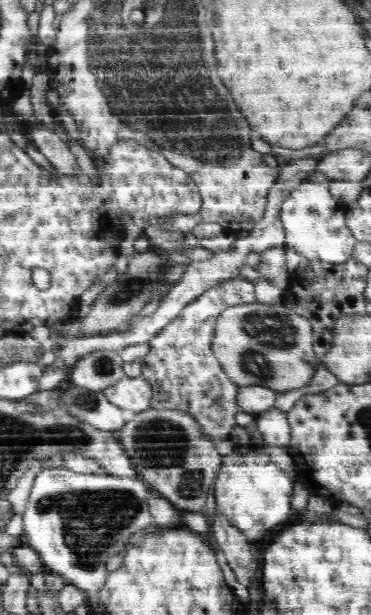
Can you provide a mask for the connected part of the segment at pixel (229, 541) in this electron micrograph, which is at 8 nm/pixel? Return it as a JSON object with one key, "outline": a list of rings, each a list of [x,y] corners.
{"outline":[[[218,510],[213,523],[209,522],[209,530],[213,532],[219,548],[223,550],[237,581],[248,588],[254,576],[258,576],[260,571],[258,559],[254,556],[253,549],[250,550],[250,541],[239,528],[228,524]]]}

